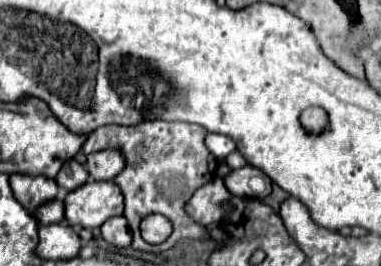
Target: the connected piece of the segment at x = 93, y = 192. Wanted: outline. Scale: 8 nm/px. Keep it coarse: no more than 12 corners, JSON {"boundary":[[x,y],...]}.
{"boundary":[[112,180],[86,182],[64,198],[70,226],[92,230],[122,216]]}

